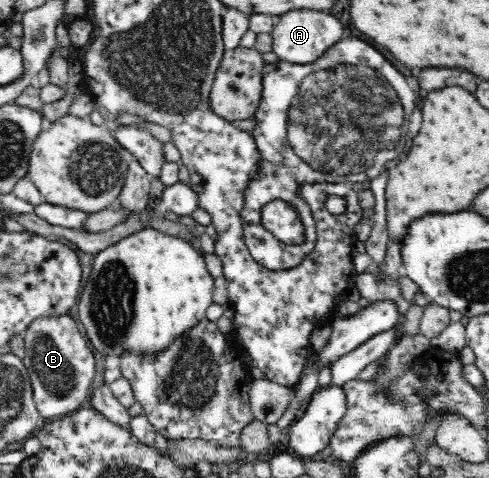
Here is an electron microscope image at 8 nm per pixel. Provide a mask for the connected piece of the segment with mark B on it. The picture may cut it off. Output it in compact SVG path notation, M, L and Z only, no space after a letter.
M68 314L39 316L25 330L24 357L32 382L32 397L41 418L55 418L81 408L91 390L95 376L95 357L87 346L88 337L81 334L77 322Z

